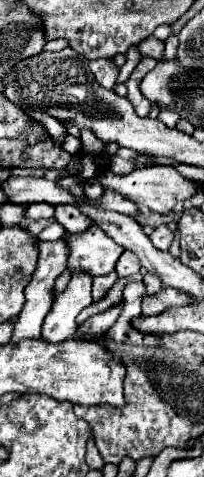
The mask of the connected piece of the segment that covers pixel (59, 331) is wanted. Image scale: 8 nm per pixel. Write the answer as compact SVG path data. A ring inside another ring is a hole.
M73 273L67 289L57 295L51 311L43 323L43 337L49 343L59 343L71 339L77 331L75 317L93 303L91 299L91 283L93 277L89 273Z

